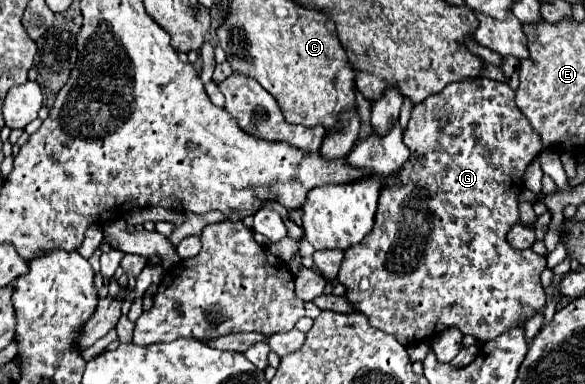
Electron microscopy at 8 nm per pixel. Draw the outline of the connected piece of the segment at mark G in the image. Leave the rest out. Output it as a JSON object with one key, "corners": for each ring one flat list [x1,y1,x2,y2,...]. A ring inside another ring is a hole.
{"corners":[[468,78,466,82,452,82,442,92,428,96,424,102,420,102,412,108,410,122,404,130,404,144,410,148,412,156,406,162,406,166,402,166,396,172,396,176,394,176,396,182,382,188,380,200,378,200,378,210,376,210,374,230,370,234,366,234,366,238,362,242,358,242,358,246,350,246,350,250,346,250,346,254,344,254,344,260,342,260,342,266,338,272,338,282,348,288,346,298,356,306,358,312,368,316,368,320,374,328,382,330,386,334,392,334,404,346,432,338,434,332,442,332,452,326,460,328,464,334,472,334,480,342,488,342,488,340,494,340,496,336,500,336,502,332,512,330,514,326,526,324,546,304,546,294,544,294,544,288,540,282,540,274,546,268,546,258,538,256,532,250,510,248,510,244,506,242,506,232,510,230,510,226,520,222,518,220,518,194,524,190,524,170,532,162,532,158,538,154,542,144,540,144,538,134,532,130,528,118,518,110,516,102,514,102,514,90,506,82,496,82,496,80,488,80,488,78],[362,278,368,280,368,286,360,286]]}

